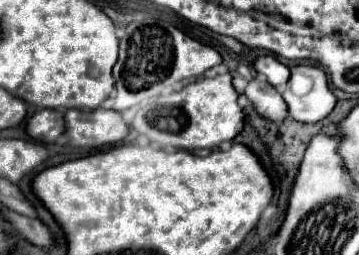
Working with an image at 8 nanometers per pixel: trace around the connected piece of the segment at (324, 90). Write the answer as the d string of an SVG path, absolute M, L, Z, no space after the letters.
M309 64L291 68L291 78L283 90L283 98L289 106L289 114L297 122L305 124L313 124L329 116L337 102L327 84L325 72Z

